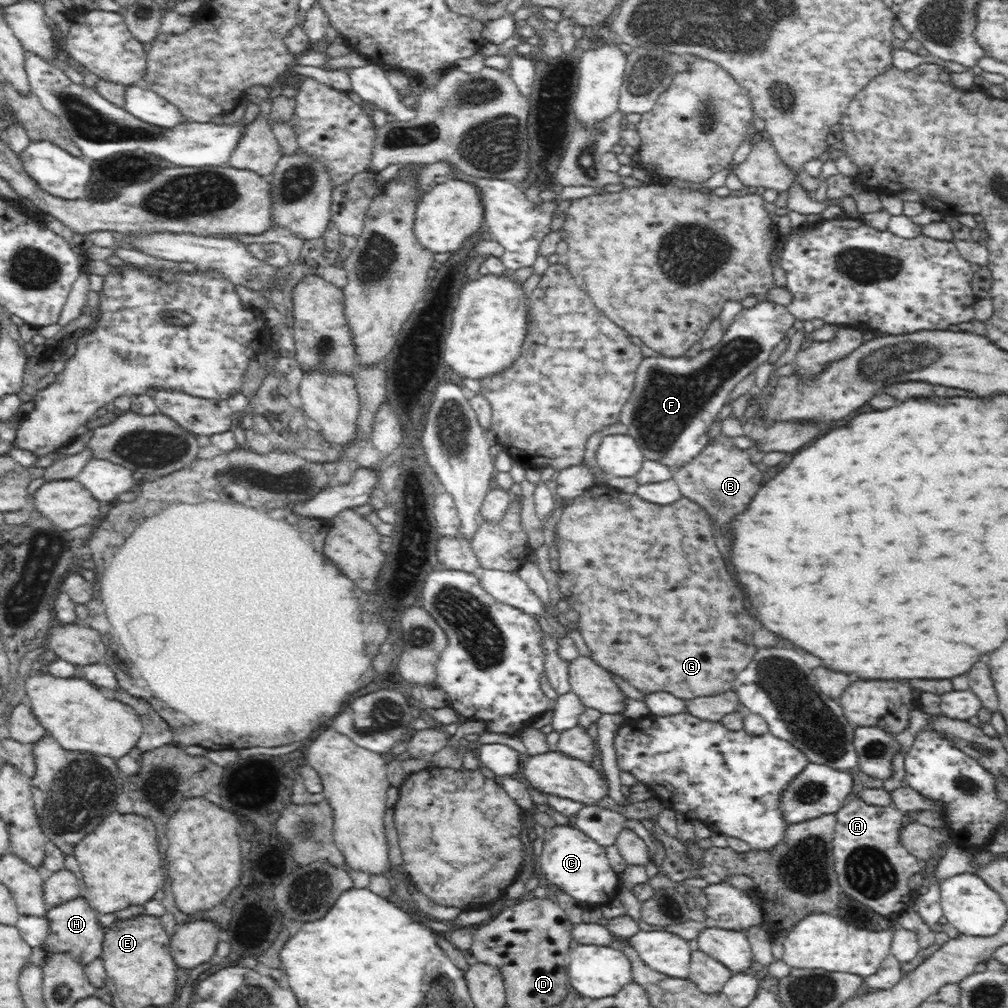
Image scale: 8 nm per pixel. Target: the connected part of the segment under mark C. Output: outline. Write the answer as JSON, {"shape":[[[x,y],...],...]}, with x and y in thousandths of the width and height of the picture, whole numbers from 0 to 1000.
{"shape":[[[563,818],[542,821],[539,829],[540,837],[536,839],[538,845],[533,856],[538,875],[552,880],[575,895],[585,895],[585,899],[591,899],[591,895],[607,894],[607,891],[610,891],[609,887],[615,875],[611,863],[607,863],[599,840],[572,820]]]}

